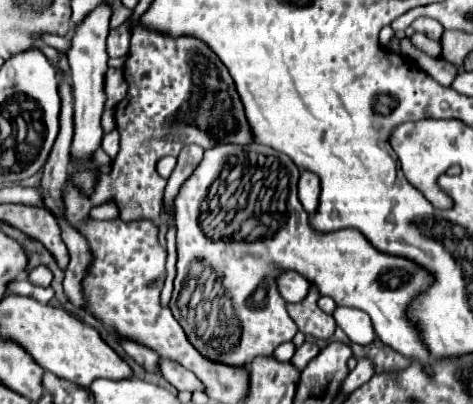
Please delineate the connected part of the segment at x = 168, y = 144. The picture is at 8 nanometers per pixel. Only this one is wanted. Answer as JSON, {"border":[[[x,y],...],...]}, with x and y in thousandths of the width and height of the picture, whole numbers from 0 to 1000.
{"border":[[[283,67],[279,72],[279,97],[275,97],[275,136],[262,156],[262,191],[266,191],[266,205],[271,205],[271,230],[266,240],[245,260],[241,270],[241,290],[245,290],[245,319],[254,329],[254,374],[245,384],[245,394],[237,399],[237,418],[228,433],[220,428],[207,428],[207,463],[199,463],[199,483],[190,483],[190,493],[182,493],[182,483],[173,483],[173,473],[165,473],[165,463],[156,463],[156,453],[140,453],[140,483],[135,483],[135,512],[140,512],[140,532],[131,532],[131,542],[140,542],[144,552],[165,552],[169,542],[186,537],[186,522],[203,507],[216,507],[216,502],[233,502],[241,498],[249,522],[254,522],[254,542],[258,547],[283,547],[283,542],[334,542],[334,527],[342,517],[342,483],[347,483],[347,463],[351,463],[351,443],[342,443],[334,428],[330,428],[330,403],[334,394],[342,394],[347,384],[376,384],[381,369],[389,359],[402,359],[402,354],[414,354],[414,359],[427,359],[431,369],[444,369],[444,364],[457,364],[457,359],[469,359],[469,354],[507,354],[507,359],[520,359],[520,354],[533,354],[537,349],[537,334],[529,324],[529,304],[516,285],[516,265],[512,265],[512,250],[507,250],[507,235],[495,215],[495,200],[482,181],[482,171],[474,166],[474,156],[444,126],[444,116],[410,92],[376,92],[376,97],[359,97],[351,87],[338,87],[330,77],[317,77],[317,72],[304,72],[304,67]]]}

